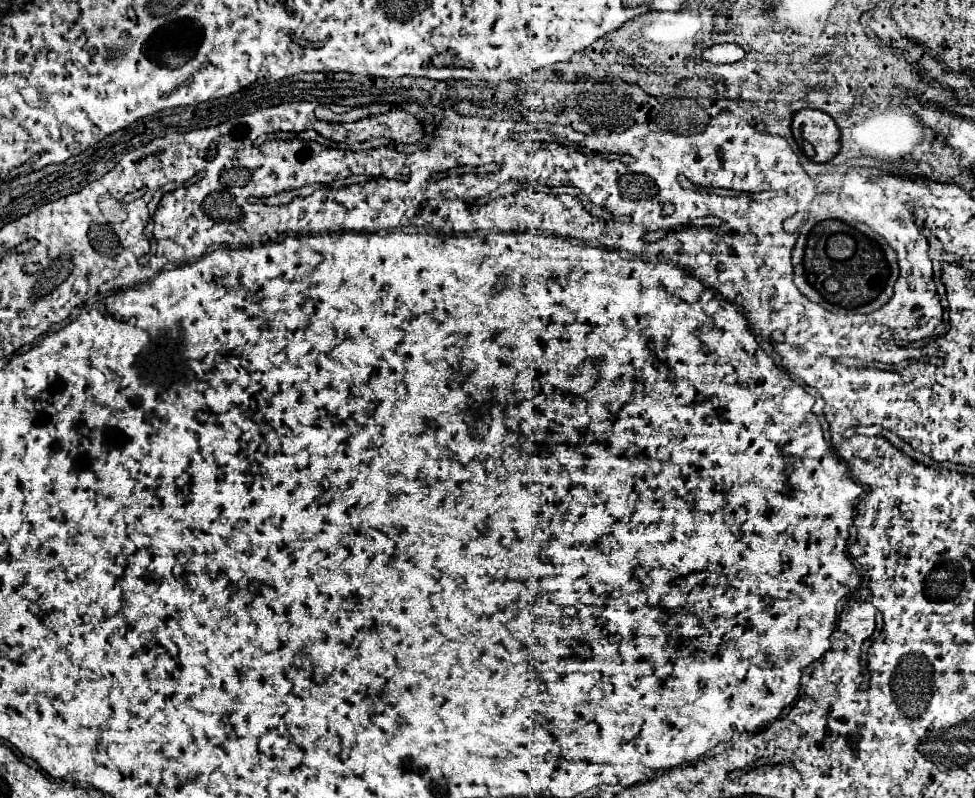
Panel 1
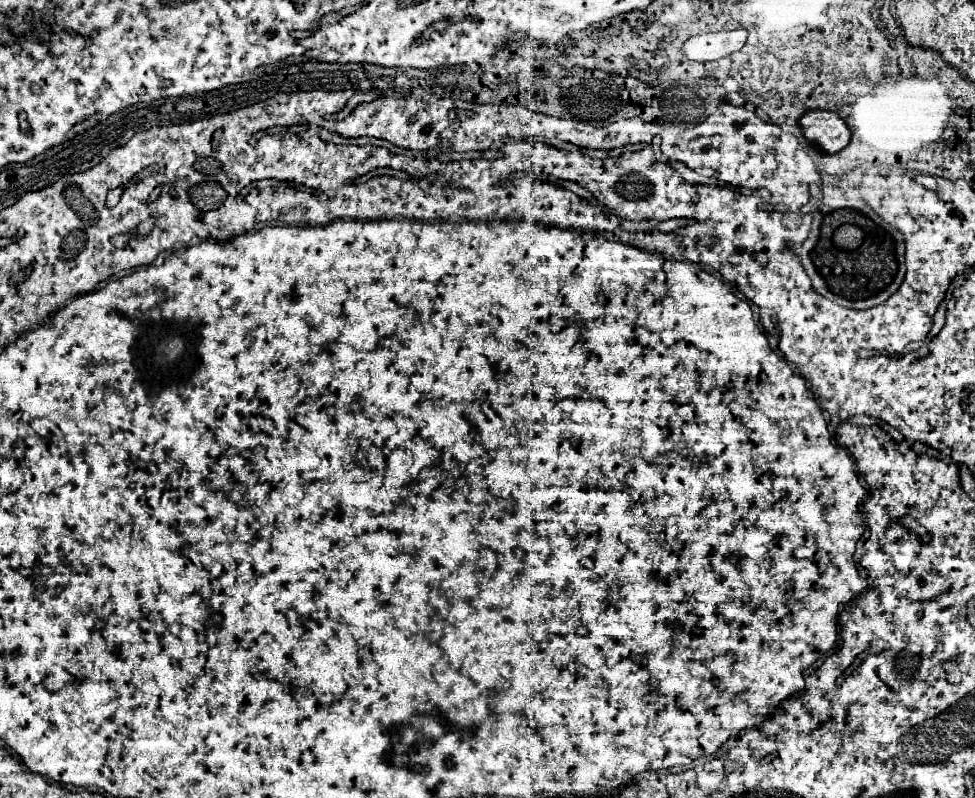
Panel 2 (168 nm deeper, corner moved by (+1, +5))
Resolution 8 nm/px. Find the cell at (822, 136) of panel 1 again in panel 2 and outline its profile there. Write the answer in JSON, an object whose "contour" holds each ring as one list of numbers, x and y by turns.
{"contour":[[827,110,805,112,805,116,801,118,801,128,809,142,829,154,843,150,851,140,851,130,847,128,847,124,835,112]]}

